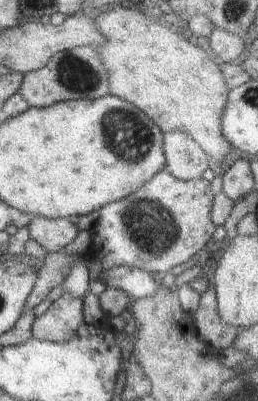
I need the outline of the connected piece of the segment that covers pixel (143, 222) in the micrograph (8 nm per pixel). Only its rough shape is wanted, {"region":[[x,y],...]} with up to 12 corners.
{"region":[[161,170],[100,208],[91,258],[164,276],[213,236],[214,194]]}

